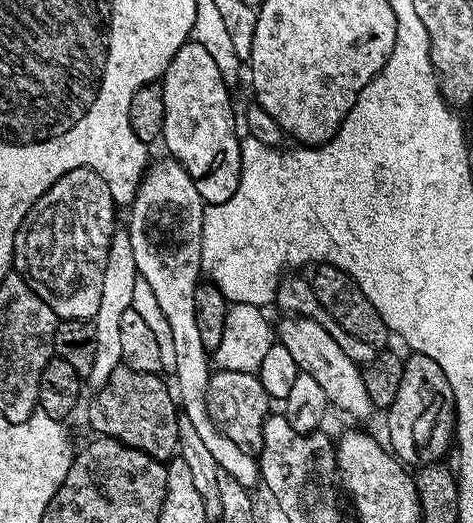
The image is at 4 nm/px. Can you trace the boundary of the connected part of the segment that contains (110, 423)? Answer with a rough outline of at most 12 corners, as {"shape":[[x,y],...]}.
{"shape":[[119,367],[88,404],[93,433],[169,461],[182,419],[165,377]]}

